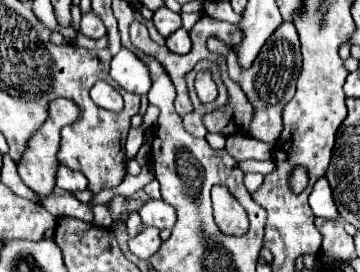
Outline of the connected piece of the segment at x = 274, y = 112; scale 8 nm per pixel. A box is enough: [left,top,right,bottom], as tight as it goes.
[207,22,301,146]

